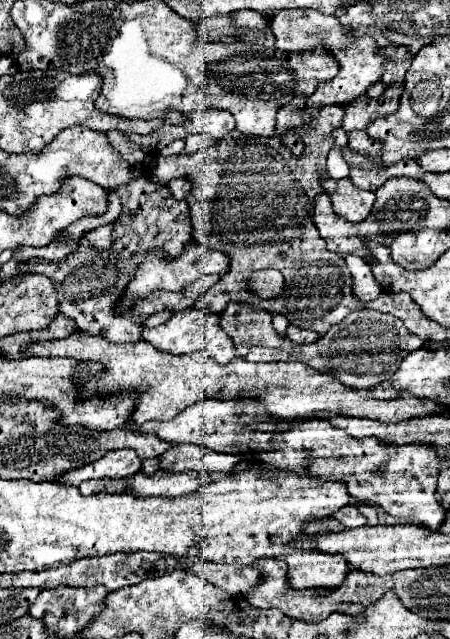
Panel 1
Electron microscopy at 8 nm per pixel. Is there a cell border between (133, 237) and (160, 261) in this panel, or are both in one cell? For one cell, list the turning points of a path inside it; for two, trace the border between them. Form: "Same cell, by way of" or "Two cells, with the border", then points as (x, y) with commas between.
Two cells, with the border (120, 299), (125, 295), (128, 284), (134, 277), (143, 257), (152, 248), (163, 248), (170, 256), (176, 257), (180, 255), (184, 244), (192, 236)

